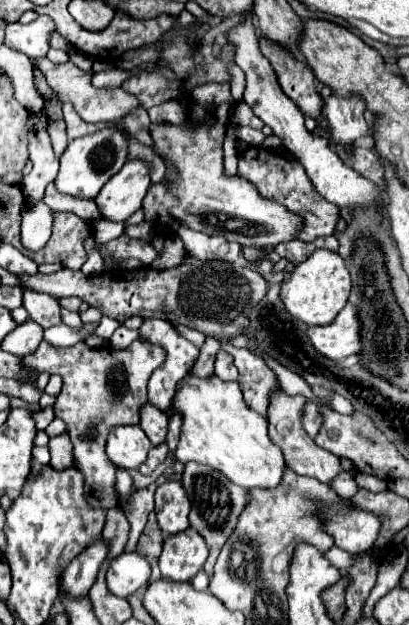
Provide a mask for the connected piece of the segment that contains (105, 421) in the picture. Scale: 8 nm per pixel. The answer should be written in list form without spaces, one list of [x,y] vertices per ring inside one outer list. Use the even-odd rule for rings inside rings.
[[[43,340],[35,354],[23,358],[25,366],[37,372],[61,374],[63,378],[63,388],[55,402],[55,416],[67,424],[77,468],[85,474],[85,496],[93,508],[119,506],[115,494],[115,466],[107,458],[105,442],[113,426],[139,424],[139,410],[147,404],[147,380],[163,360],[165,350],[141,340],[135,340],[125,350],[113,350],[109,346],[91,350],[85,342],[77,342],[69,348],[55,348]]]

